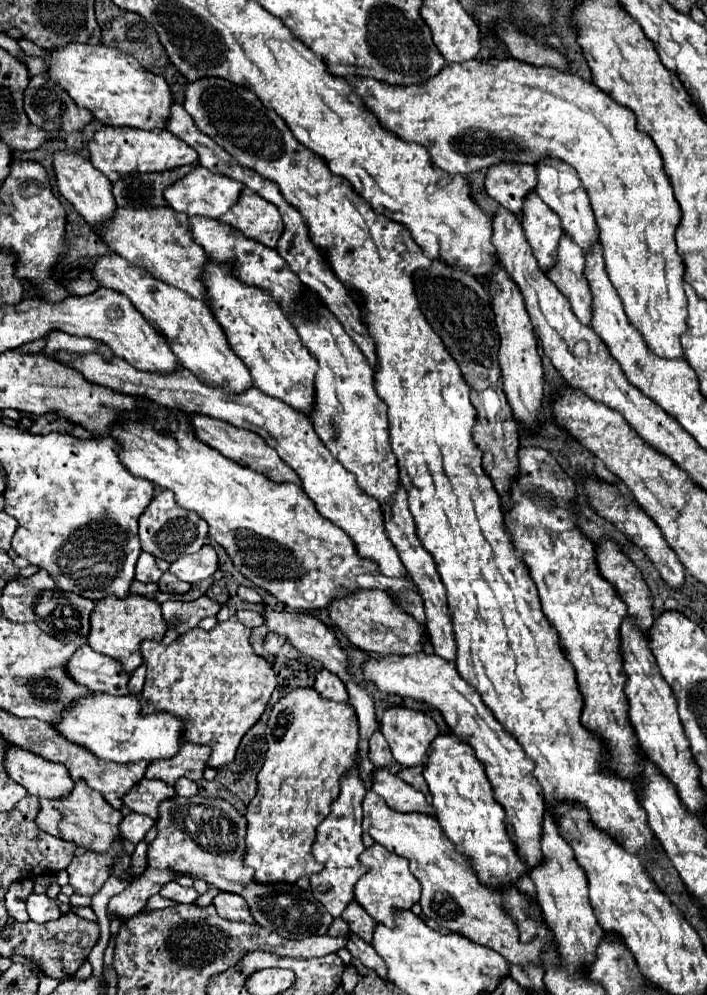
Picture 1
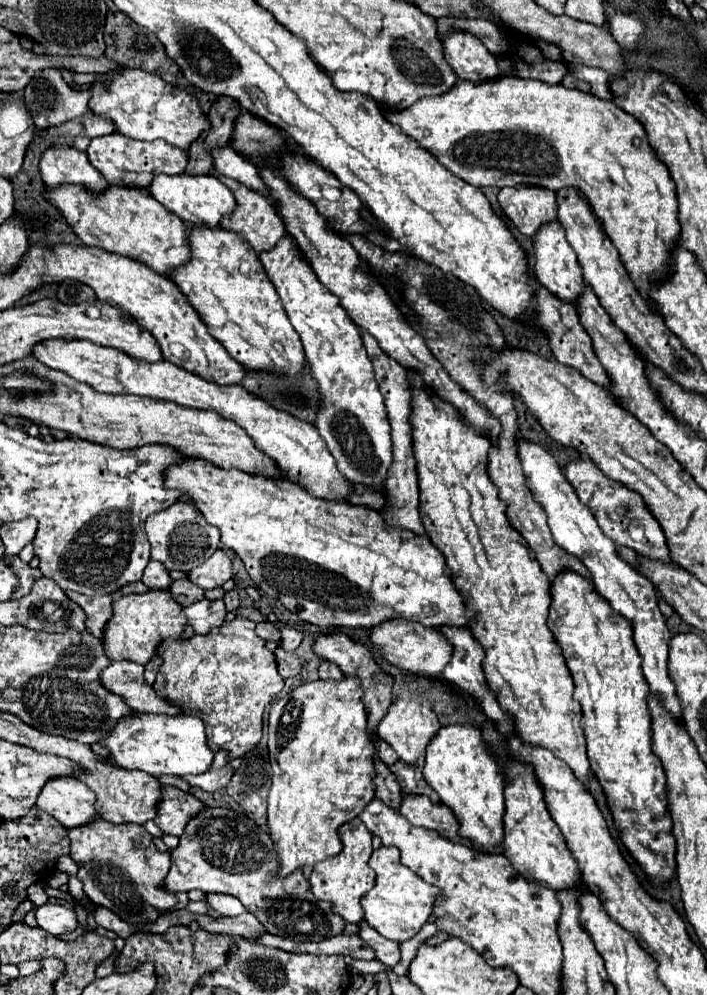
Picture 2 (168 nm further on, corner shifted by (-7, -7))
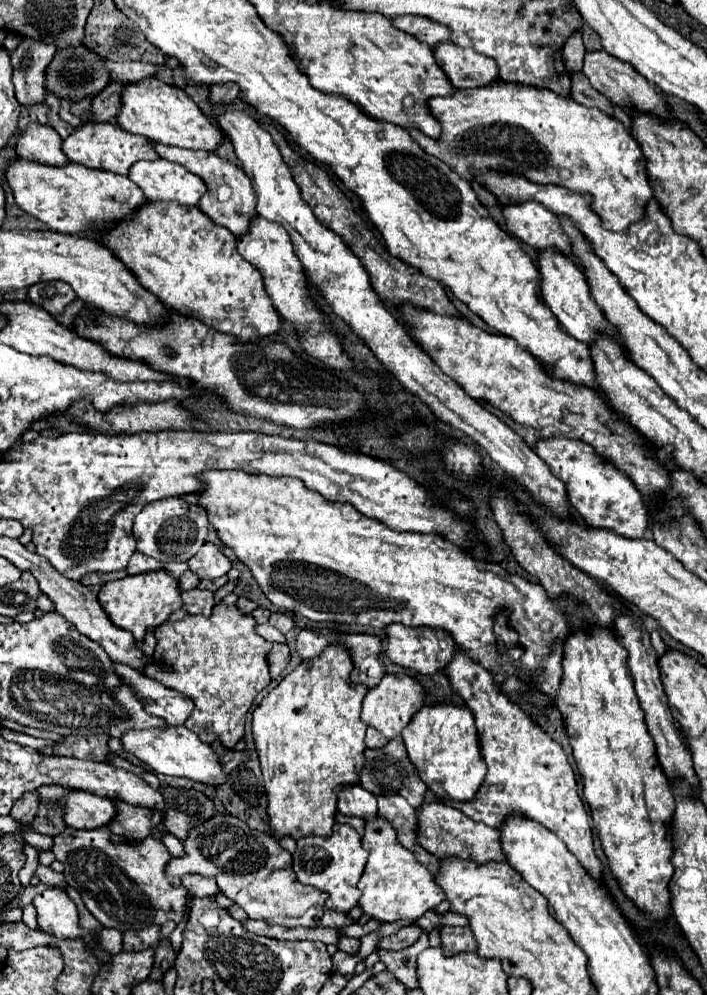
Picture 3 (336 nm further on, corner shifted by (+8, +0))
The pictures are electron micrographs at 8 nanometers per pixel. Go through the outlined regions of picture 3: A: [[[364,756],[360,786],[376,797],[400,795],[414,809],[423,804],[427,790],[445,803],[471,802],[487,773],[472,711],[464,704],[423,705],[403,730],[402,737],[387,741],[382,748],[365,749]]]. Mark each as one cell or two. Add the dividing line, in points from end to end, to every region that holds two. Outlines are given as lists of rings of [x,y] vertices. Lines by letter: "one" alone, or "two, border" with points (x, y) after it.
A: two, border (401, 737), (407, 756), (419, 779), (429, 789)

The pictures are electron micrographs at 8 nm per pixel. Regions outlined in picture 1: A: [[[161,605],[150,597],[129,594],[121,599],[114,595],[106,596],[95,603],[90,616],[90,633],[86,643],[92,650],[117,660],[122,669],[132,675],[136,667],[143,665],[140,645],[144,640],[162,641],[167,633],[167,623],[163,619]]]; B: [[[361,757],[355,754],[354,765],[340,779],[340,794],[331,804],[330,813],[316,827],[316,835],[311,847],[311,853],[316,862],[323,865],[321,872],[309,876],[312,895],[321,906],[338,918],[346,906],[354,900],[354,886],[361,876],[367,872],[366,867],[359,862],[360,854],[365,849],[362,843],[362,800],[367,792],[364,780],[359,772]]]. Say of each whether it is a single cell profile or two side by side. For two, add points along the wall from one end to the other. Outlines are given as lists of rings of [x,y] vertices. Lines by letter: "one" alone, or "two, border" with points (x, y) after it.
A: one
B: one

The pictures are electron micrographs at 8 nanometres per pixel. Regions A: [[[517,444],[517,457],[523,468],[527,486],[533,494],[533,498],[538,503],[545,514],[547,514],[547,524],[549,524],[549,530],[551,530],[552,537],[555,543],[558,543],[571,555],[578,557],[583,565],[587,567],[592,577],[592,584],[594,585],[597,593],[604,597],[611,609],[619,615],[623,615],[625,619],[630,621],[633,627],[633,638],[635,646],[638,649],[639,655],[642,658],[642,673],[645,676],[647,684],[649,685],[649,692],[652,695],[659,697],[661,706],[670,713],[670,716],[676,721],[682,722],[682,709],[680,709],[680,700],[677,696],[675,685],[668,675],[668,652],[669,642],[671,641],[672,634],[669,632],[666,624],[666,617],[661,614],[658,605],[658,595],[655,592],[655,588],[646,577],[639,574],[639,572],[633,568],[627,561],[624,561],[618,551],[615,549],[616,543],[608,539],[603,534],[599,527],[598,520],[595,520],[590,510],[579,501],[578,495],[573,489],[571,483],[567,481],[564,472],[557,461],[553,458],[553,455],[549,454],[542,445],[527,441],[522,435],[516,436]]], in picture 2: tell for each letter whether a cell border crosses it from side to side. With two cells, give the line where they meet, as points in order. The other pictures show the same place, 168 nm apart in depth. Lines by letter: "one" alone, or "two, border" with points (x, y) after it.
A: one

